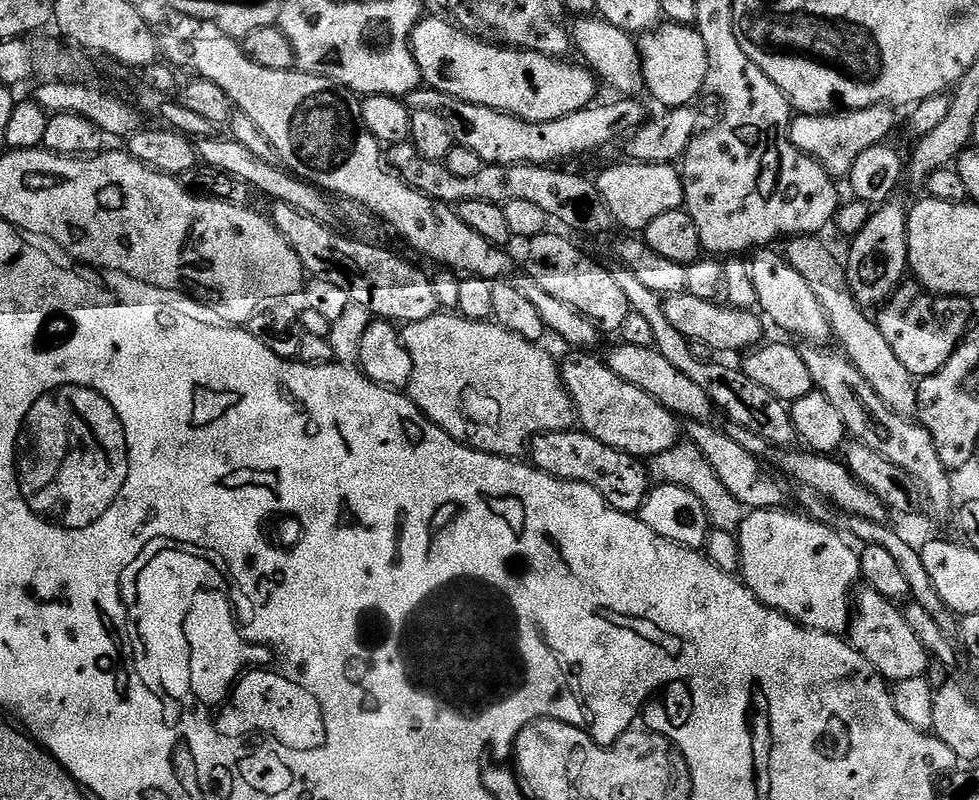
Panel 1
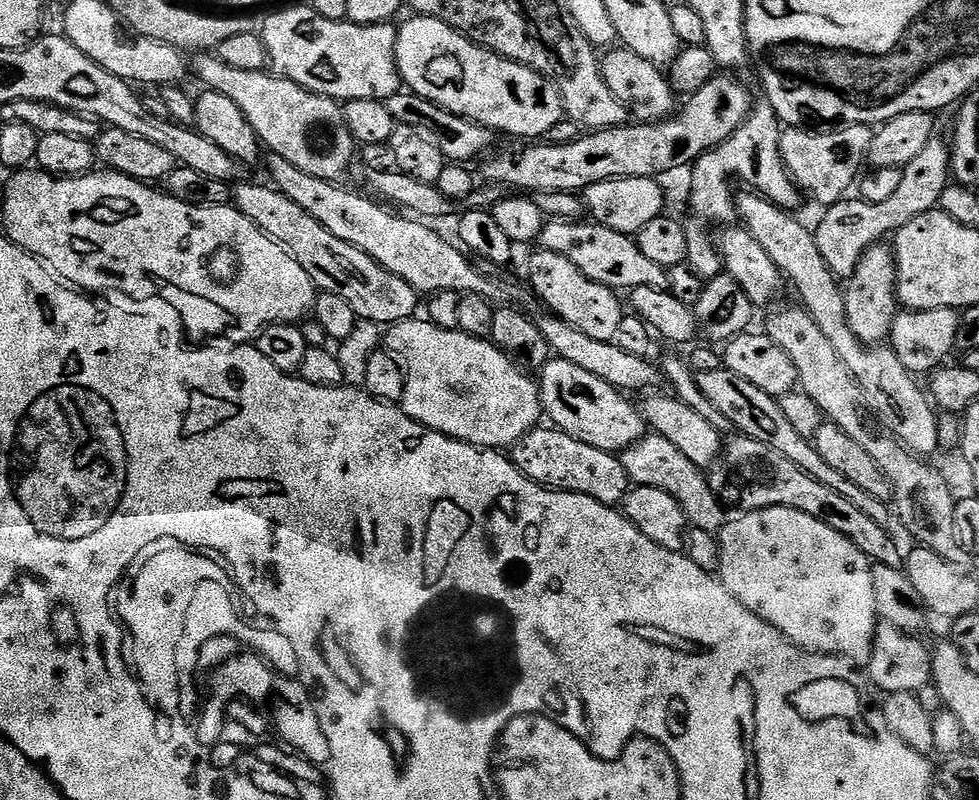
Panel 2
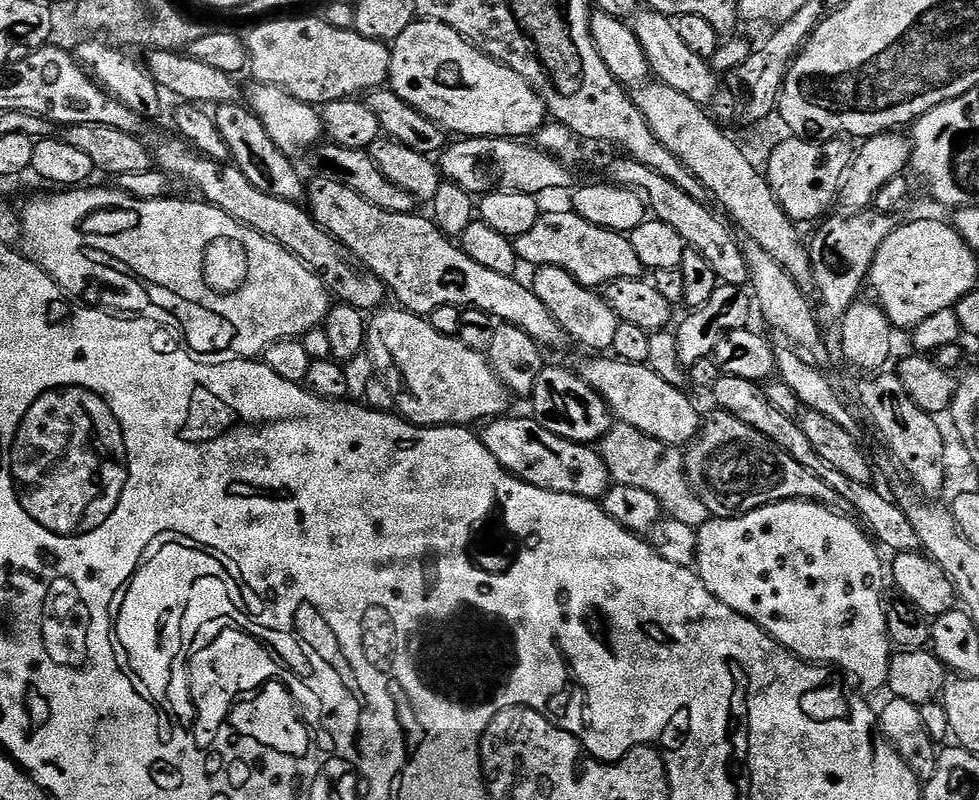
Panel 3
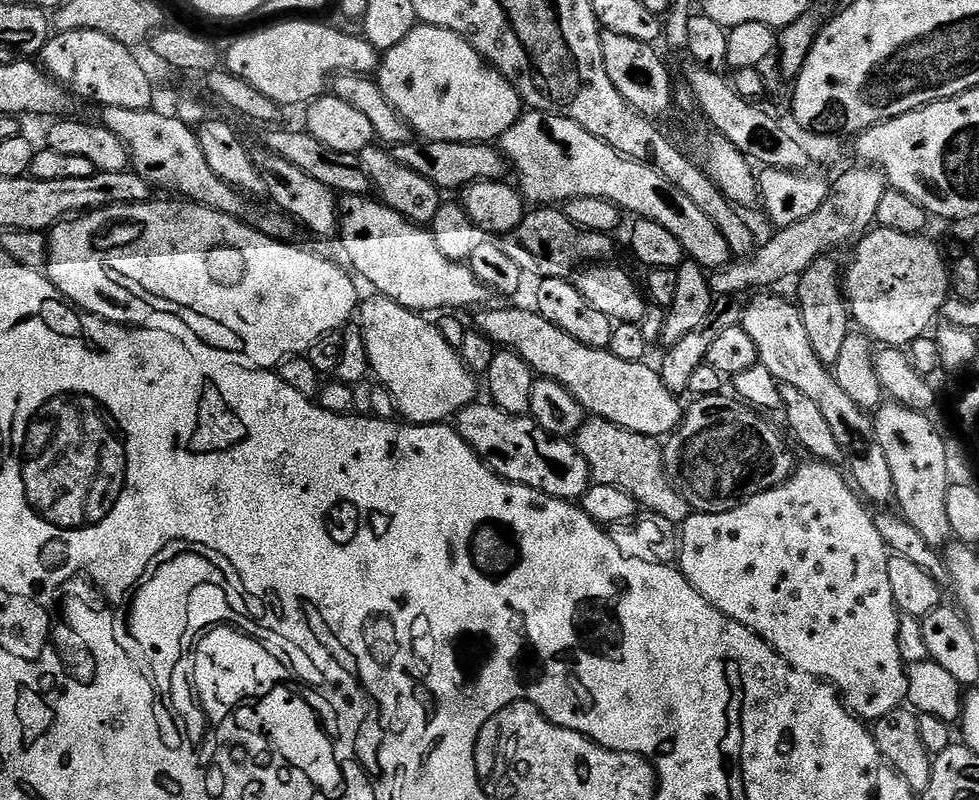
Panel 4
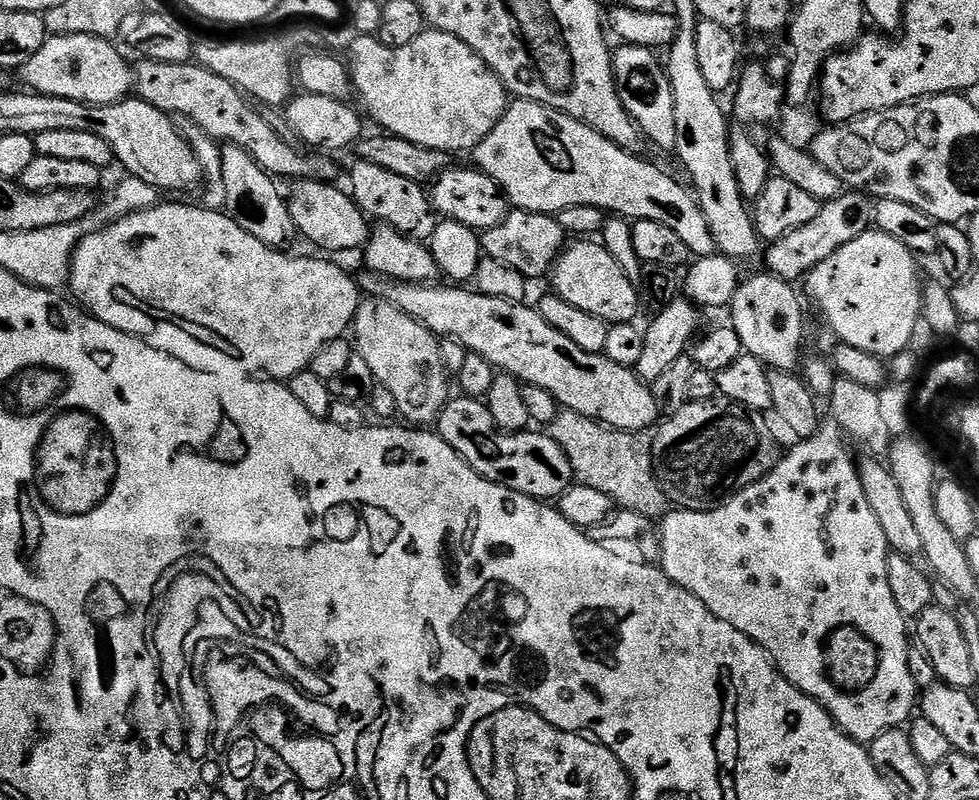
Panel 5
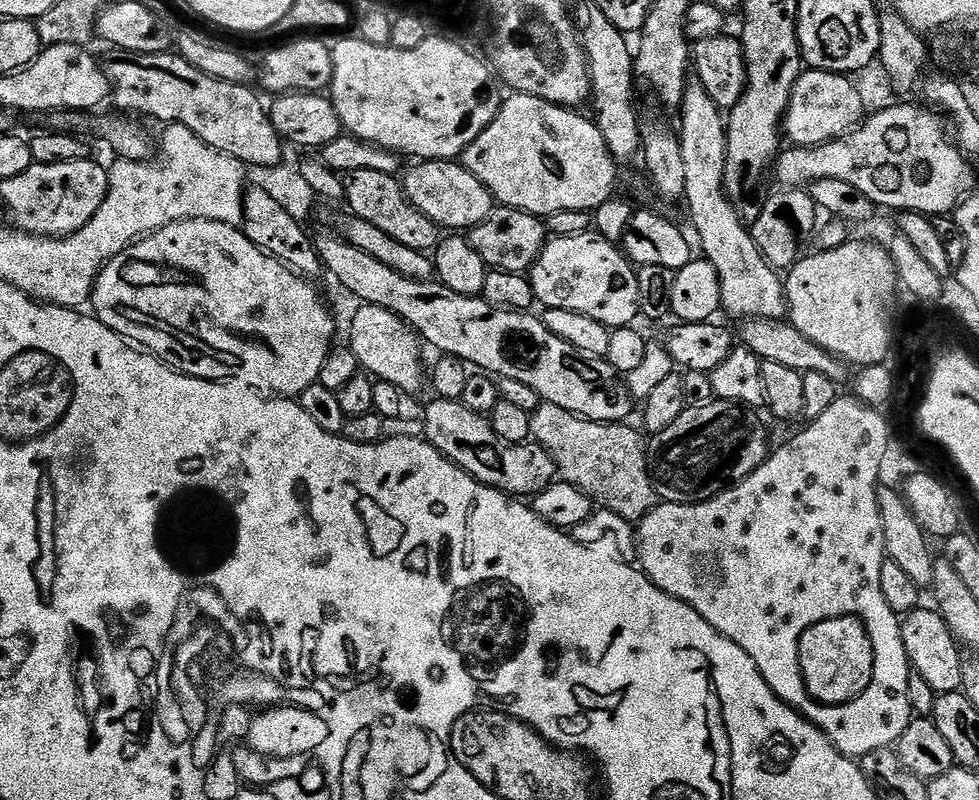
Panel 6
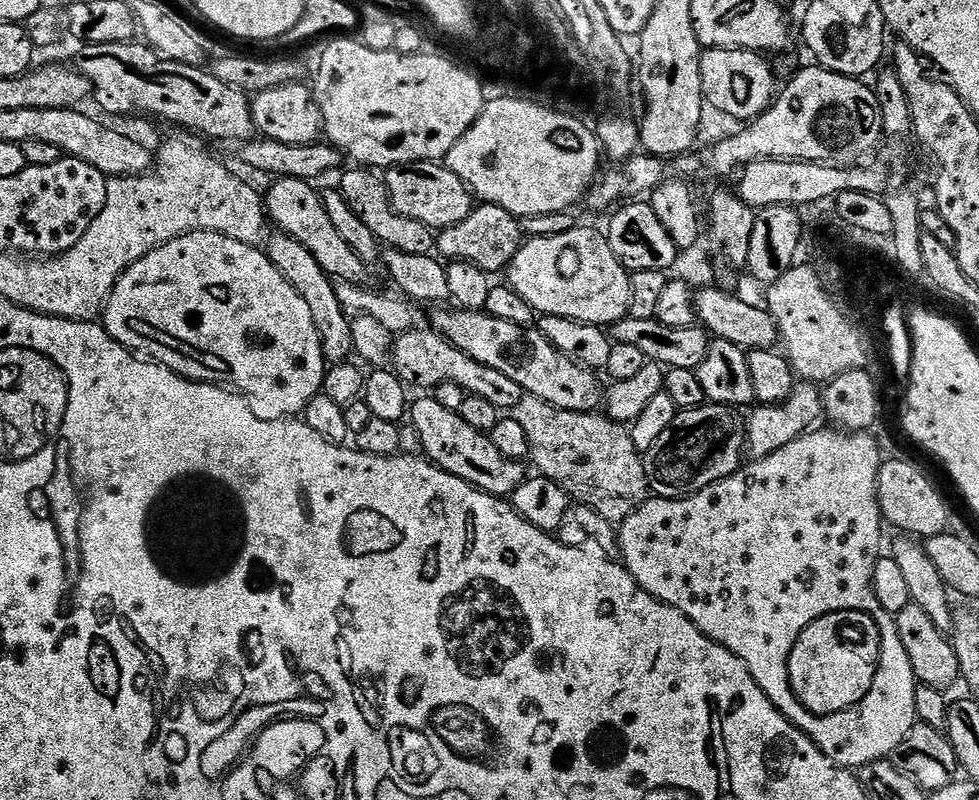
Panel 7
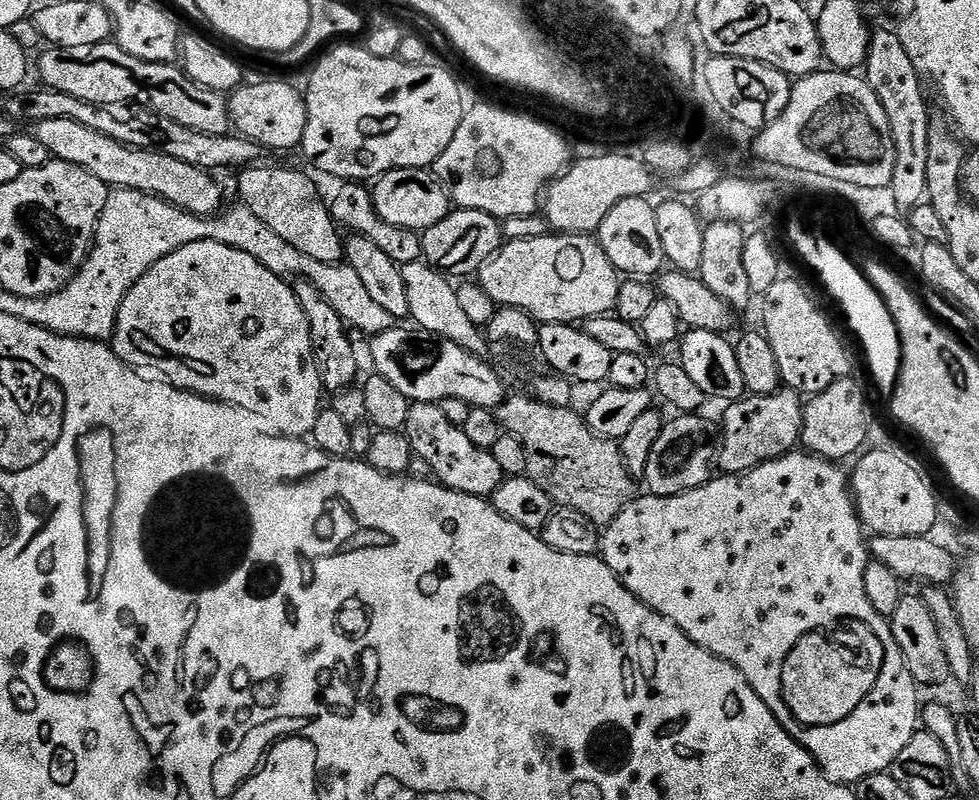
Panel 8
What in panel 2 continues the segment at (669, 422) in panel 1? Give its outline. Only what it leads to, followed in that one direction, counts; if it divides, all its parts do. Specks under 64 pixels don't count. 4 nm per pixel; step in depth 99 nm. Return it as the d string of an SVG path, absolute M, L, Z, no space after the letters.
M559 358L549 359L538 372L540 386L540 407L543 415L548 416L559 431L570 434L586 446L598 446L598 450L617 454L638 442L646 435L646 421L643 411L631 404L629 397L620 389L602 382L594 374L574 366Z

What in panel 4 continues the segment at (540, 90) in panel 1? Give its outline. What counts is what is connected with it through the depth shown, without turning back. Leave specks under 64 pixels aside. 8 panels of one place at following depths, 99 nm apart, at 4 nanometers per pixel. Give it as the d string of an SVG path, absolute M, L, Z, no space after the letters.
M417 23L402 42L385 51L378 69L378 83L394 110L398 110L413 133L425 141L471 144L496 142L506 134L506 130L510 130L510 126L518 123L522 115L522 101L511 82L483 56L479 56L458 34L442 30L438 26Z

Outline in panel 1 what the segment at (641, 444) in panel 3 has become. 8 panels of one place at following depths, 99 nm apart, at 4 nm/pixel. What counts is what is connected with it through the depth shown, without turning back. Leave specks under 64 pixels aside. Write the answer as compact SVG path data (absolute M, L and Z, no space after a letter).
M690 442L678 443L670 450L651 457L647 465L648 475L656 484L682 486L682 490L690 490L690 494L694 494L694 498L698 498L698 502L706 510L708 522L712 528L726 530L733 534L739 533L740 523L745 518L746 509L738 502L738 498L734 498L734 494L730 494L730 490L726 490L726 486L722 486L722 478L714 474L714 466L706 462L706 454L702 454L698 446Z

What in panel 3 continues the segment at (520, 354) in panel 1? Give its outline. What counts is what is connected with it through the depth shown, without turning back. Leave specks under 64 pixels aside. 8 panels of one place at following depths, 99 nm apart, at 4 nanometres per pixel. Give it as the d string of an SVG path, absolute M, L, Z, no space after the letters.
M384 306L379 309L368 320L368 339L366 341L366 352L371 356L373 363L376 366L385 368L386 371L392 372L397 368L400 371L400 380L404 383L404 389L399 389L398 392L398 412L404 419L409 420L411 424L419 424L421 426L472 426L475 425L475 420L479 422L487 421L489 418L500 418L509 411L508 400L510 401L510 393L504 387L503 382L496 377L494 370L488 365L488 357L483 352L475 352L470 350L470 346L466 346L463 342L455 336L447 336L446 334L439 333L429 321L423 316L416 316L413 312L405 312L399 306Z

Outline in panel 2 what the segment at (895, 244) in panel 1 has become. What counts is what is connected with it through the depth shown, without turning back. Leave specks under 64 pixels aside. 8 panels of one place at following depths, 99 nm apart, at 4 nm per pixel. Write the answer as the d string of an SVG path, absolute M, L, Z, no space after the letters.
M881 242L870 246L858 262L854 274L844 288L846 320L863 344L880 346L891 337L894 318L898 311L896 291L896 254L893 245Z

